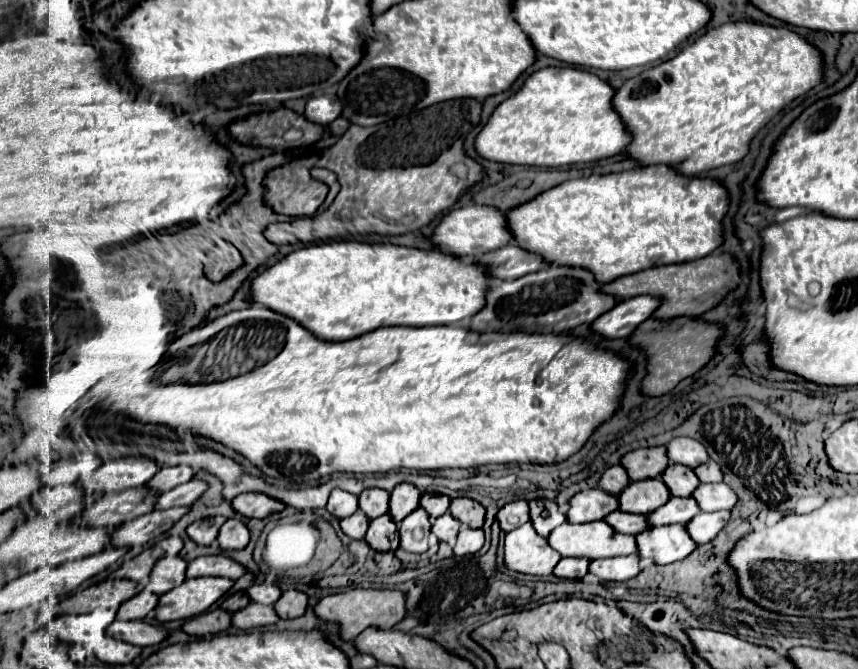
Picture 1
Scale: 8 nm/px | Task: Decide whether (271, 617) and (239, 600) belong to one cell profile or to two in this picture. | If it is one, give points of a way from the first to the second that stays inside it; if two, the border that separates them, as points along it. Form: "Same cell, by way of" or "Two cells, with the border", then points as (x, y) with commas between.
Two cells, with the border (232, 613), (238, 612), (239, 610), (246, 608), (247, 606), (249, 606), (249, 604), (252, 604), (252, 602)

